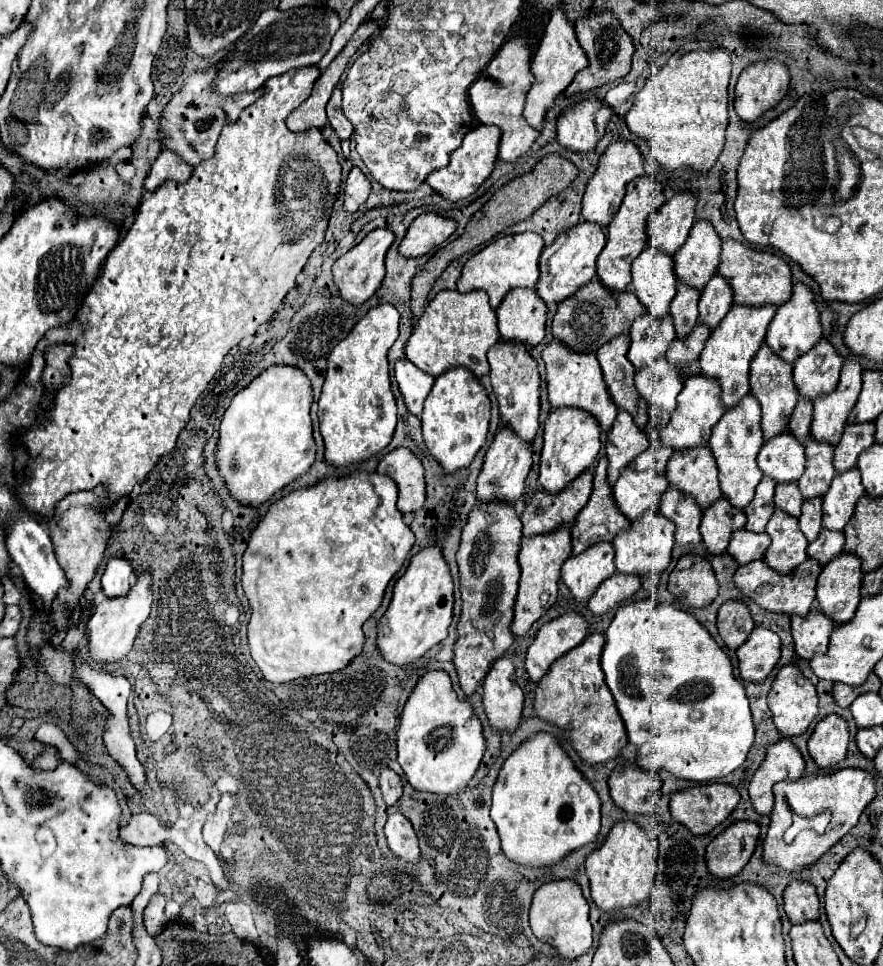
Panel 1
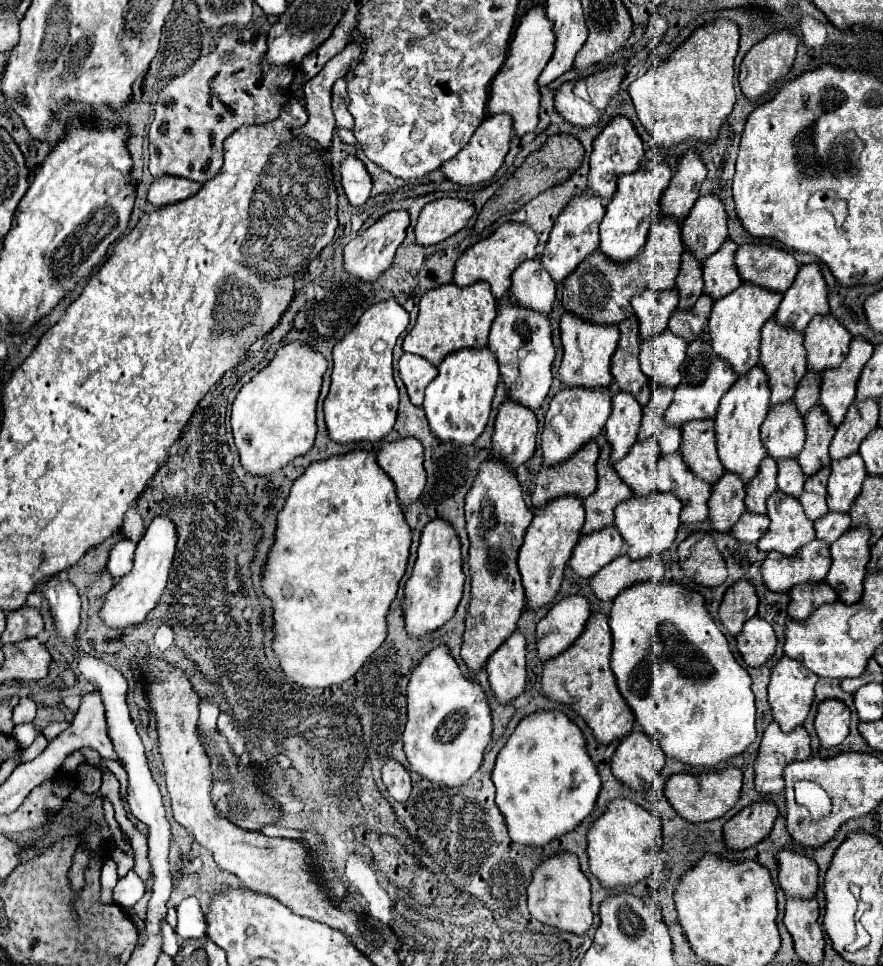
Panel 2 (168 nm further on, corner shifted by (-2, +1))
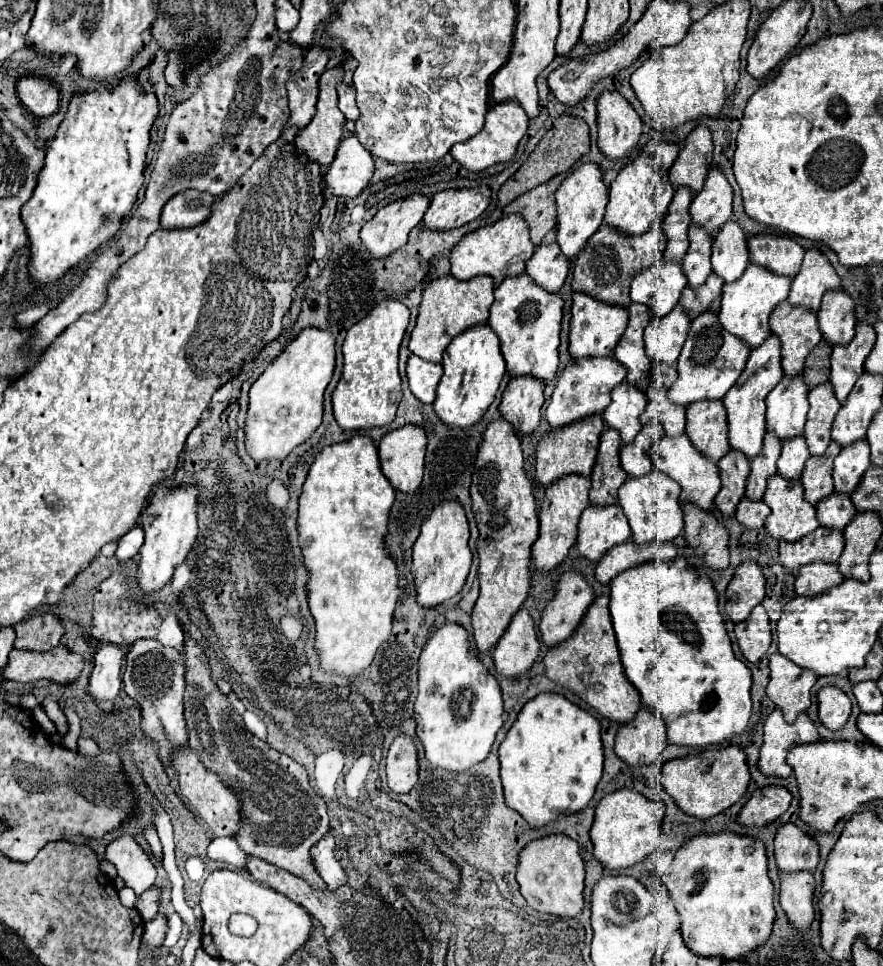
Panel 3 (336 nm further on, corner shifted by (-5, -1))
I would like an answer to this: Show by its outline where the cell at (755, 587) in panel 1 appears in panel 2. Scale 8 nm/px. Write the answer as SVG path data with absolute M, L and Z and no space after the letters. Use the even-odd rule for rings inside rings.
M811 540L795 556L783 556L781 552L769 552L763 566L763 582L773 592L789 592L795 584L821 582L831 568L829 544L823 540Z

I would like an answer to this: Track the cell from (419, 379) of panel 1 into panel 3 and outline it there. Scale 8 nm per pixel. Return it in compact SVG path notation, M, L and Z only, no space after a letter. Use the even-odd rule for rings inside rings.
M410 354L408 364L406 364L406 376L410 382L412 394L420 402L432 404L434 396L436 396L436 386L442 376L442 364L432 364L432 362L426 362L426 360Z

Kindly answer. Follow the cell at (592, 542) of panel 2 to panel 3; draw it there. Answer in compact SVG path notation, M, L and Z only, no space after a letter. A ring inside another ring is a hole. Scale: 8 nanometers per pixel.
M588 506L580 518L576 548L586 560L600 562L612 546L628 542L630 536L630 526L620 506Z

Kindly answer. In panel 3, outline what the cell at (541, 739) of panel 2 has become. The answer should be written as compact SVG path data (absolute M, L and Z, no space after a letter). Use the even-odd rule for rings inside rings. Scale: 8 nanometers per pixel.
M538 694L518 714L500 744L504 802L536 830L582 812L602 778L600 722L560 694Z

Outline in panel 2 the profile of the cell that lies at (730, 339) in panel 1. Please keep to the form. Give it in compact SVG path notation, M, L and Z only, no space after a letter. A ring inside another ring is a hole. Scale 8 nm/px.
M743 282L735 292L713 302L713 310L709 316L713 350L717 356L727 360L739 376L749 372L759 362L761 328L777 312L781 300L783 300L781 292L771 292L767 288L759 288L757 284Z

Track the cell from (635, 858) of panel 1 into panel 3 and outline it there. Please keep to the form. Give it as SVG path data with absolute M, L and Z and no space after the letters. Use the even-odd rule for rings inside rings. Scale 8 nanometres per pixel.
M616 790L600 800L596 806L594 826L590 838L594 844L594 858L610 870L624 870L644 862L660 844L664 820L664 804L652 802L634 790Z

